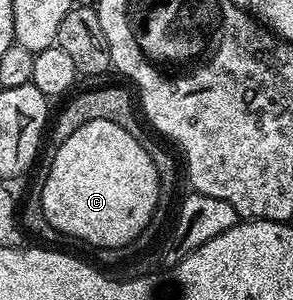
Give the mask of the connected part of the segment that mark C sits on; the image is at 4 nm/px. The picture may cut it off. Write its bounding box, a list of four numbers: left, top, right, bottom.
[39,122,161,249]

